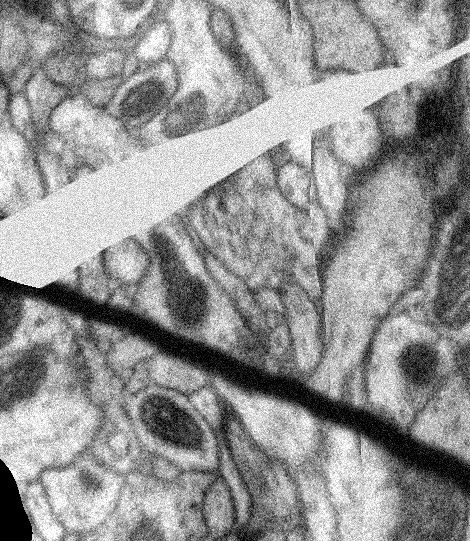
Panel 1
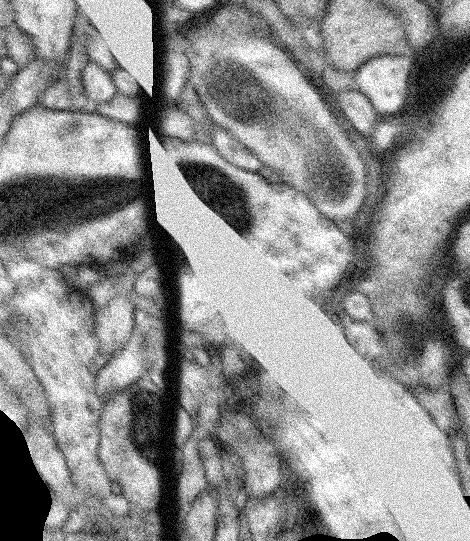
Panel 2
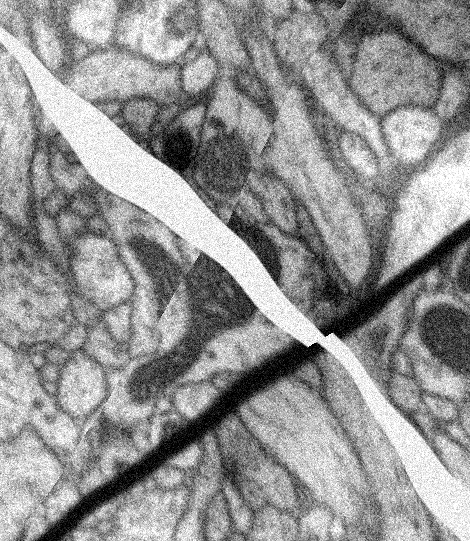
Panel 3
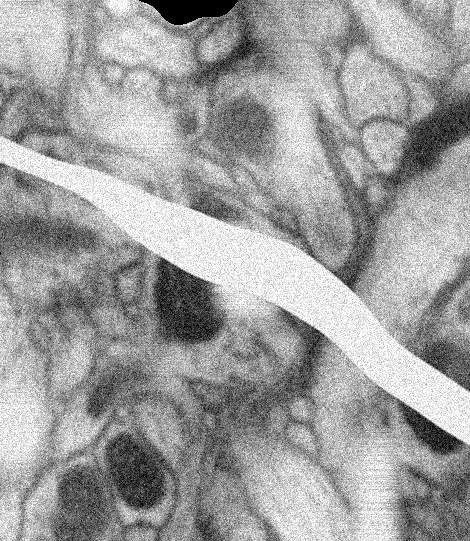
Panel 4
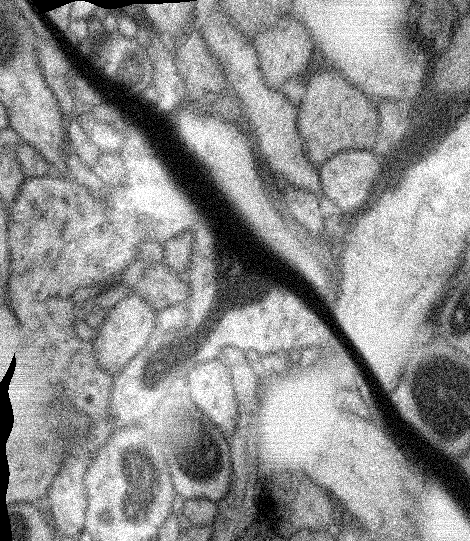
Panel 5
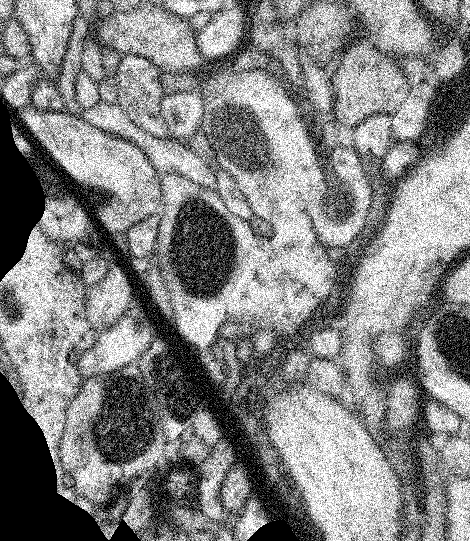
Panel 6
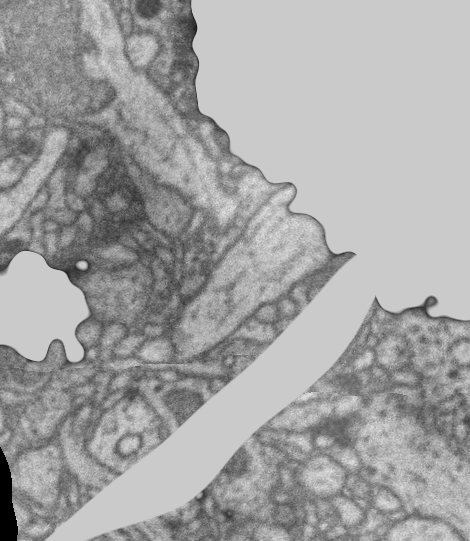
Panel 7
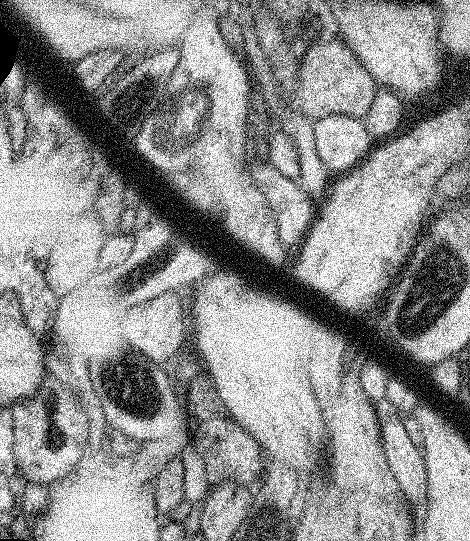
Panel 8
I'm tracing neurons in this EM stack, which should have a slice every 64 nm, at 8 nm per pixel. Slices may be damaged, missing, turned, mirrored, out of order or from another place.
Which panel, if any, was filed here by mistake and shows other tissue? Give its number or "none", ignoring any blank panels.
7

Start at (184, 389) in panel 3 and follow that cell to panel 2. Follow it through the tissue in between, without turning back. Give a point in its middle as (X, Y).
(187, 384)

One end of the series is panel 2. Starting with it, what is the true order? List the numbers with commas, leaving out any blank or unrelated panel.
2, 6, 4, 5, 3, 8, 1

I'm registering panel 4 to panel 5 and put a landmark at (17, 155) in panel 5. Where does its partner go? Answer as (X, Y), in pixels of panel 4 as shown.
(22, 104)

